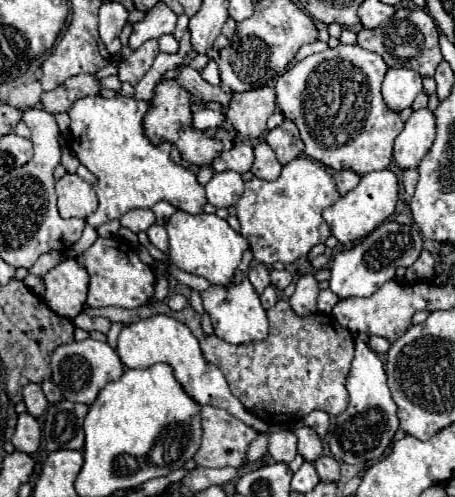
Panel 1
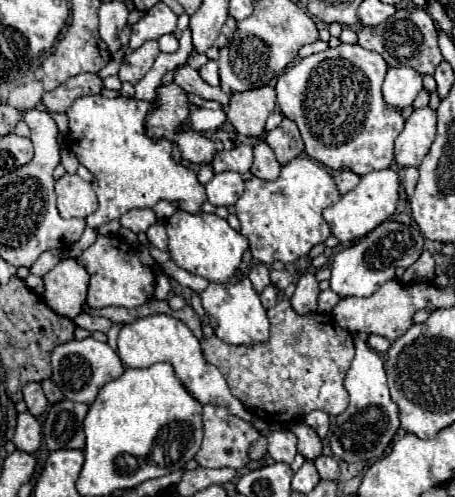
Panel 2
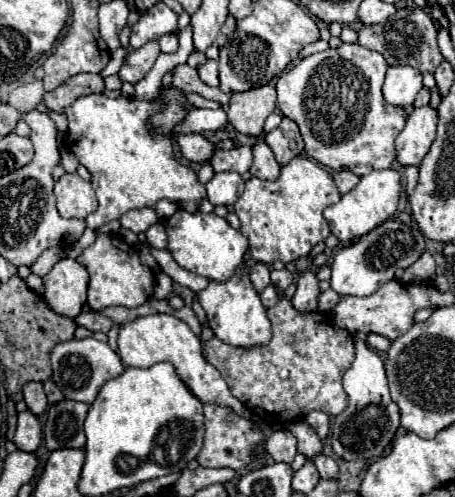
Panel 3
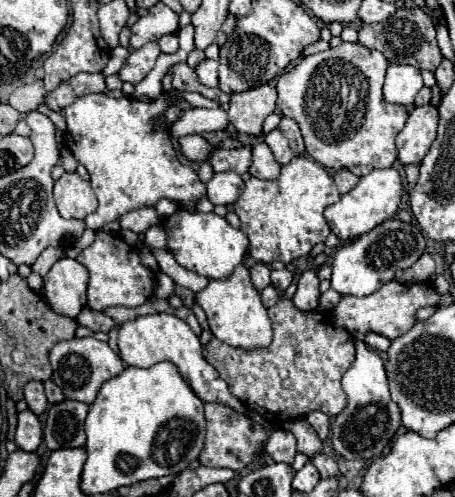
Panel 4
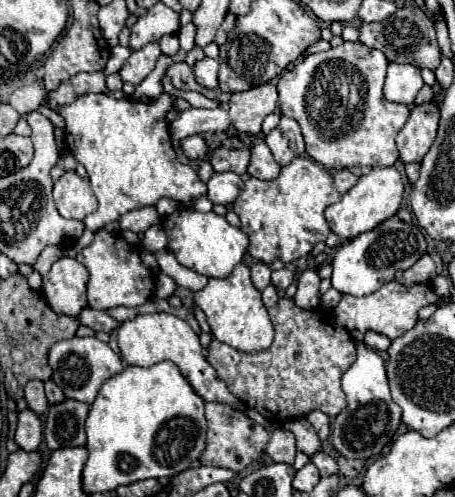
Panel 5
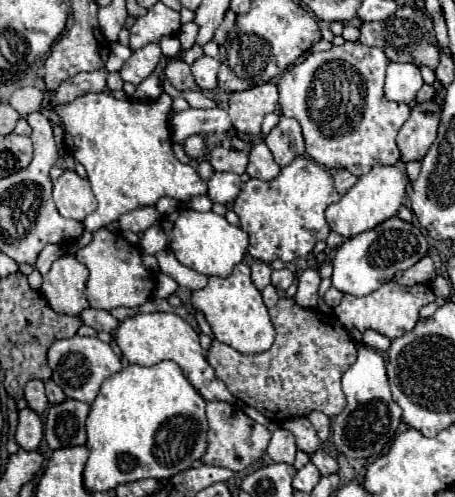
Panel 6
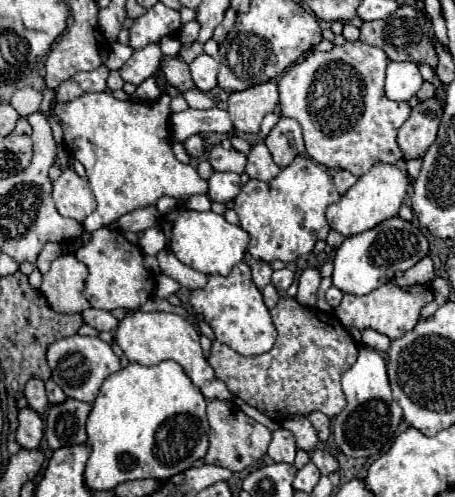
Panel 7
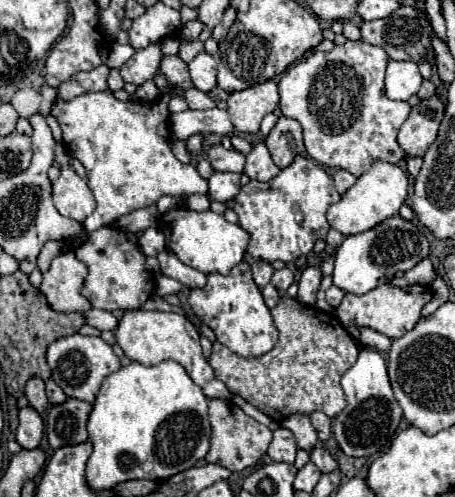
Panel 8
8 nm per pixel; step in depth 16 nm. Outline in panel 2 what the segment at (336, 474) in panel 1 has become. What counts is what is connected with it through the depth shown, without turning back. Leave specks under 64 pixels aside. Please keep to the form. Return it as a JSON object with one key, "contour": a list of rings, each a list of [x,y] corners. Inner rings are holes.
{"contour":[[[318,456],[314,460],[314,466],[316,466],[322,480],[338,480],[340,468],[338,468],[338,462],[332,456]]]}

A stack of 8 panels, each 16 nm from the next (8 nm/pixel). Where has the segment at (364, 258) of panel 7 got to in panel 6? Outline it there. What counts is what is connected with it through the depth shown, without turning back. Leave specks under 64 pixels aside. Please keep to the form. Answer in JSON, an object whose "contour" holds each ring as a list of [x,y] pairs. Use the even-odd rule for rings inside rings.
{"contour":[[[398,216],[388,218],[376,228],[344,240],[344,244],[336,250],[336,256],[332,260],[332,286],[342,294],[366,296],[382,284],[390,282],[398,270],[408,270],[410,266],[414,266],[426,252],[426,236],[418,224],[404,222]]]}

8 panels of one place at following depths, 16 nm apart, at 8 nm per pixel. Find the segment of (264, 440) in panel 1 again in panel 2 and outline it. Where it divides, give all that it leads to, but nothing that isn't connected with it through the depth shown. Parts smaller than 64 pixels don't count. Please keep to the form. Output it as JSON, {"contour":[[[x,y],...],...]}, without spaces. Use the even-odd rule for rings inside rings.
{"contour":[[[262,434],[260,440],[256,440],[256,442],[250,446],[248,456],[250,456],[250,460],[258,460],[258,458],[264,456],[264,454],[266,454],[266,436]]]}

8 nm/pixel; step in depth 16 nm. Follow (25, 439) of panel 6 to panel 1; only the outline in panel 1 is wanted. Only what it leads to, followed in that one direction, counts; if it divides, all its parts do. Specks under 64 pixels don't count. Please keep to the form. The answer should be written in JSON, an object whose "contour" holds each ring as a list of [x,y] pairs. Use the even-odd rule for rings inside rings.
{"contour":[[[28,412],[18,416],[18,426],[12,436],[12,444],[18,452],[34,454],[40,446],[40,426],[36,418],[32,418]]]}

